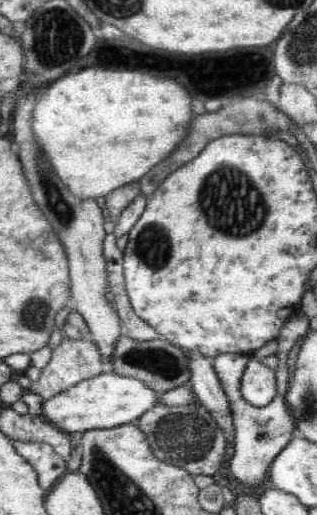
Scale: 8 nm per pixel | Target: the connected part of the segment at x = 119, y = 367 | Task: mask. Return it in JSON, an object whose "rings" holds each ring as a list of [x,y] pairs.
{"rings":[[[122,335],[118,338],[111,356],[110,369],[118,376],[136,378],[155,392],[163,393],[181,386],[190,388],[189,351],[159,338],[135,341]]]}

